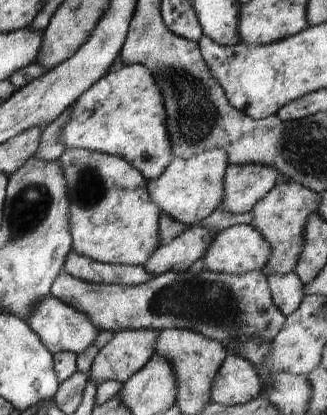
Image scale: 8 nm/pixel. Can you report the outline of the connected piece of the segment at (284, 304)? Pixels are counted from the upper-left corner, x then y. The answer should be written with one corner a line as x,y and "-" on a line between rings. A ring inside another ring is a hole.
292,272
284,276
270,274
266,279
274,306
285,317
292,314
300,306
304,298
303,284
298,276
296,276
296,273

